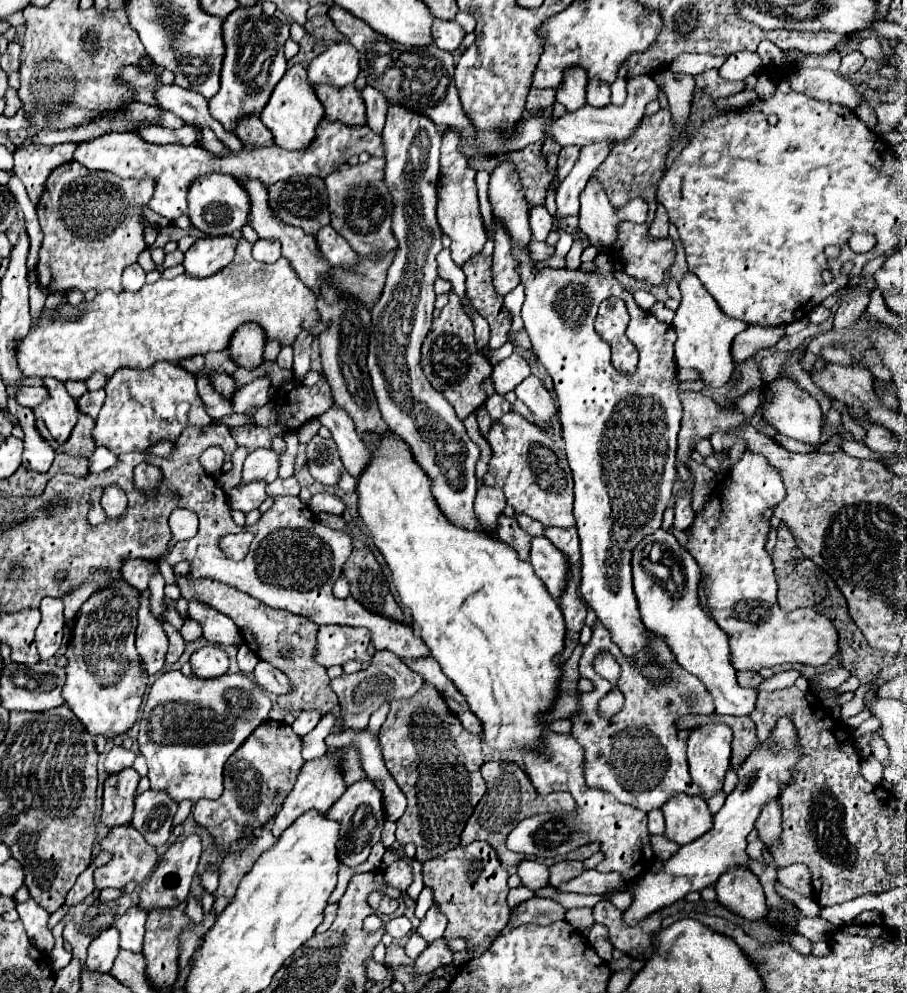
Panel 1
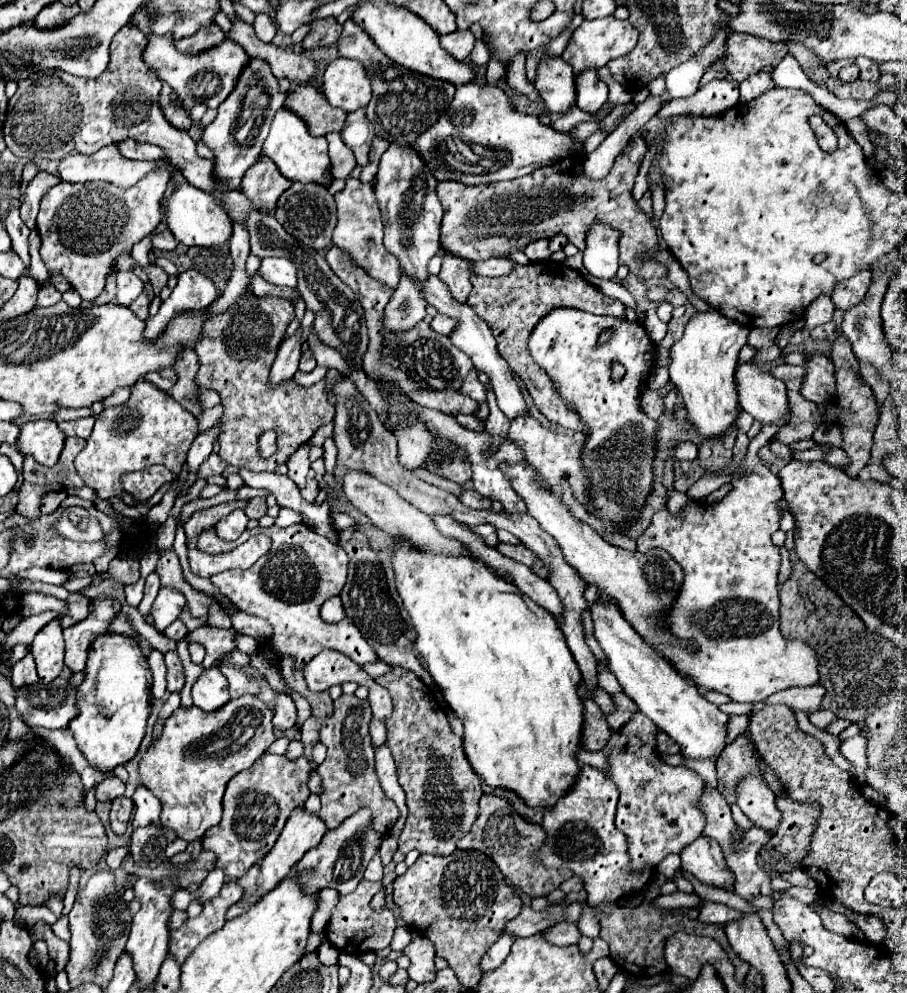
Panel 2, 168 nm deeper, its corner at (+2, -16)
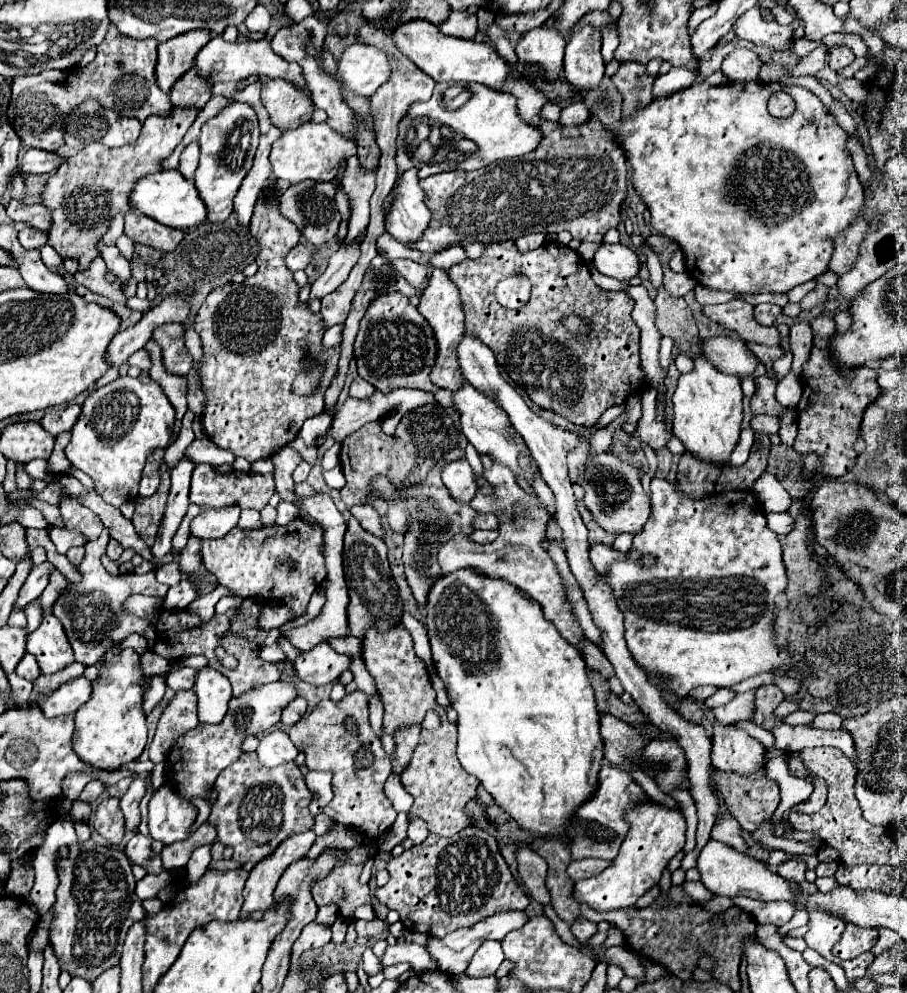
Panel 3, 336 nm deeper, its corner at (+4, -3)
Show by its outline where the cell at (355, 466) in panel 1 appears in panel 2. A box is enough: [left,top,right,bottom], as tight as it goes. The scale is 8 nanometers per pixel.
[342,468,470,556]

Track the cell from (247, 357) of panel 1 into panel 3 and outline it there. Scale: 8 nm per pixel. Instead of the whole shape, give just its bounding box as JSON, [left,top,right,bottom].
[194,203,338,463]

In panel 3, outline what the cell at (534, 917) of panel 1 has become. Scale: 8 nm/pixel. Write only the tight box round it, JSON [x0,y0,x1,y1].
[572,919,596,943]

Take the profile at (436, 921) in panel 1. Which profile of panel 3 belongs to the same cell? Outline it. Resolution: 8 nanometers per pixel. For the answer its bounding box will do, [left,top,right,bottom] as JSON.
[380,941,438,973]

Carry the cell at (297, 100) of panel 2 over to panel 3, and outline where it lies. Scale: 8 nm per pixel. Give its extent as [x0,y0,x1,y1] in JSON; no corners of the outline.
[260,79,314,131]

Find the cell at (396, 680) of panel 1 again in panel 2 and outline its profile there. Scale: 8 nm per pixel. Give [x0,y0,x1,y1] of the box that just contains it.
[316,694,400,834]

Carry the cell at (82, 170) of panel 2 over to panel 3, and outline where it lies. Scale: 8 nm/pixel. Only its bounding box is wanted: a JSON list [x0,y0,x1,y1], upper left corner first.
[20,149,66,173]

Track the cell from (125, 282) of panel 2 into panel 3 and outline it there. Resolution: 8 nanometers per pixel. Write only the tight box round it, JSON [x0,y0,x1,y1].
[98,241,130,287]

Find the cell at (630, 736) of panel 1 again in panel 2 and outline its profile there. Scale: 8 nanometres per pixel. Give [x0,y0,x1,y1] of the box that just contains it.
[602,710,706,870]

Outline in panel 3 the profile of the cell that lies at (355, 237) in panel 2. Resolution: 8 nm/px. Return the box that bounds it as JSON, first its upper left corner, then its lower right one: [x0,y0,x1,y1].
[390,259,426,287]

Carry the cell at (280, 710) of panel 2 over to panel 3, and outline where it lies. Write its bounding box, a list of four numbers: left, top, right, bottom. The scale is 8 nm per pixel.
[280,697,308,727]

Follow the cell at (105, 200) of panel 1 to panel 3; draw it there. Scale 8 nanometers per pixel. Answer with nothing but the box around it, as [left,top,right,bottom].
[42,107,200,269]

